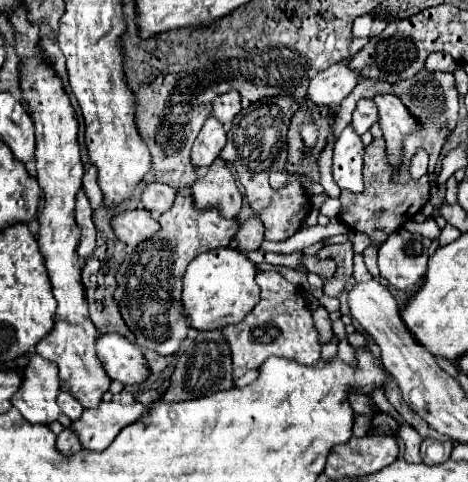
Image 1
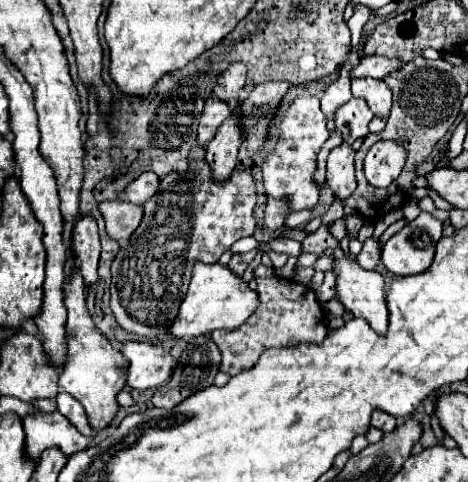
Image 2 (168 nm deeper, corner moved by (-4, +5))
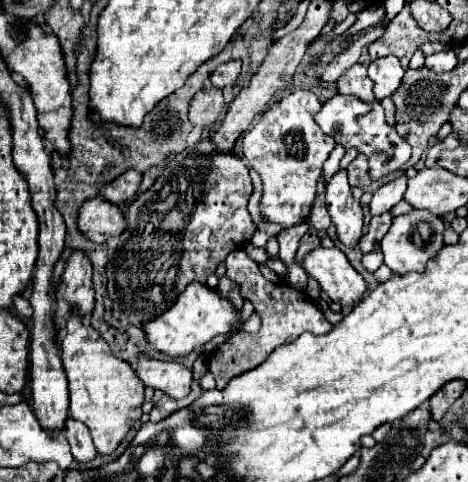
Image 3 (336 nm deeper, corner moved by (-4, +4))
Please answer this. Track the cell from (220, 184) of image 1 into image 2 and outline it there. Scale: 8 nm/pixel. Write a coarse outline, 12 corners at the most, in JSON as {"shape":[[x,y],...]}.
{"shape":[[239,112],[207,144],[213,182],[227,182],[235,172],[243,142]]}

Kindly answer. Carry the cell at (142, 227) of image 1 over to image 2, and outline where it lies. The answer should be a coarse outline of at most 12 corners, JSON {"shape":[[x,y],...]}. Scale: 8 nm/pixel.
{"shape":[[127,200],[99,204],[107,234],[129,238],[143,208]]}

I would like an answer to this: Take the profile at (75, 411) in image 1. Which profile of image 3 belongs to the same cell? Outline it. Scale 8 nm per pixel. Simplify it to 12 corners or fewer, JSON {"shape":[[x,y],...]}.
{"shape":[[67,419],[65,437],[77,463],[89,463],[97,451],[87,427]]}

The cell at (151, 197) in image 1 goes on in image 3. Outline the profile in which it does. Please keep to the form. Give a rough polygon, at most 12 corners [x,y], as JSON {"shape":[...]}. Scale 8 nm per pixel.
{"shape":[[125,171],[101,187],[101,195],[123,205],[137,193],[141,173]]}

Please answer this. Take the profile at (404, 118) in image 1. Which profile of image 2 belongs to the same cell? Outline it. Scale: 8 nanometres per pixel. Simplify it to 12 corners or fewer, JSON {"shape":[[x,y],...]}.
{"shape":[[357,78],[351,92],[375,116],[389,118],[391,90],[383,80]]}

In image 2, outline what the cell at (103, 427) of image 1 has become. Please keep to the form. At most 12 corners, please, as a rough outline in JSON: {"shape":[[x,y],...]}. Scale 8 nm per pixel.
{"shape":[[59,412],[23,418],[31,458],[57,446],[71,456],[97,436],[81,434]]}

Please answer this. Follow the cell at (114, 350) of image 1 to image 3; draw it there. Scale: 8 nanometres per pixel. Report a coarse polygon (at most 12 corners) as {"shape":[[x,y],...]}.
{"shape":[[139,359],[147,387],[187,397],[193,373],[179,361]]}

